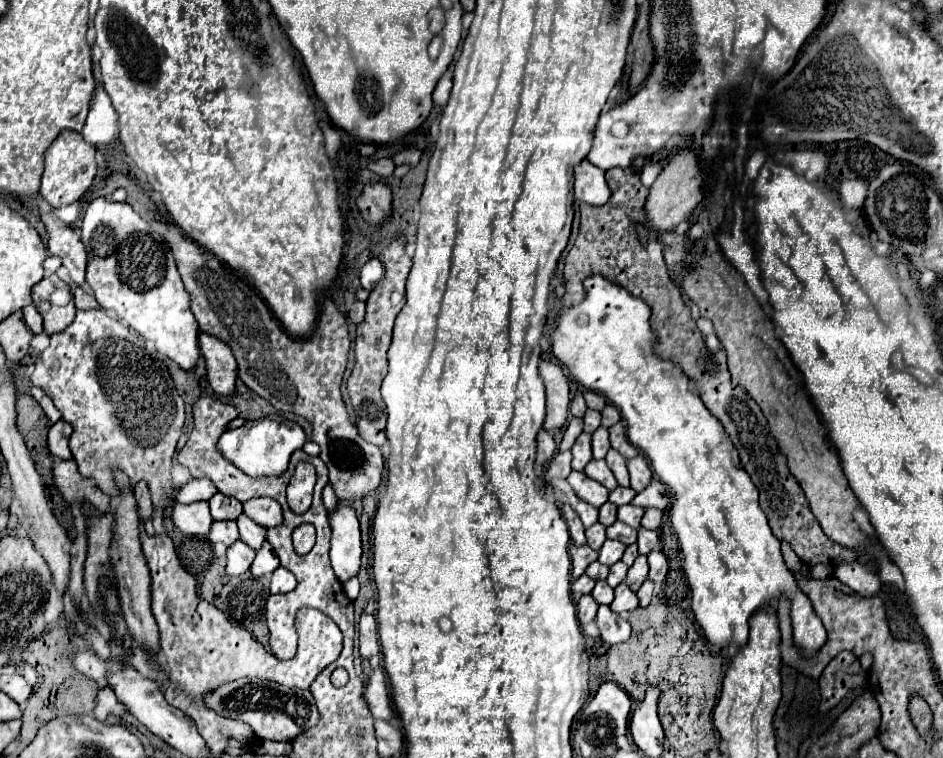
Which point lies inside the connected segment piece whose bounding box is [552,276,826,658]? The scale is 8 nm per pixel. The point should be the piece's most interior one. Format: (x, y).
(606, 341)

